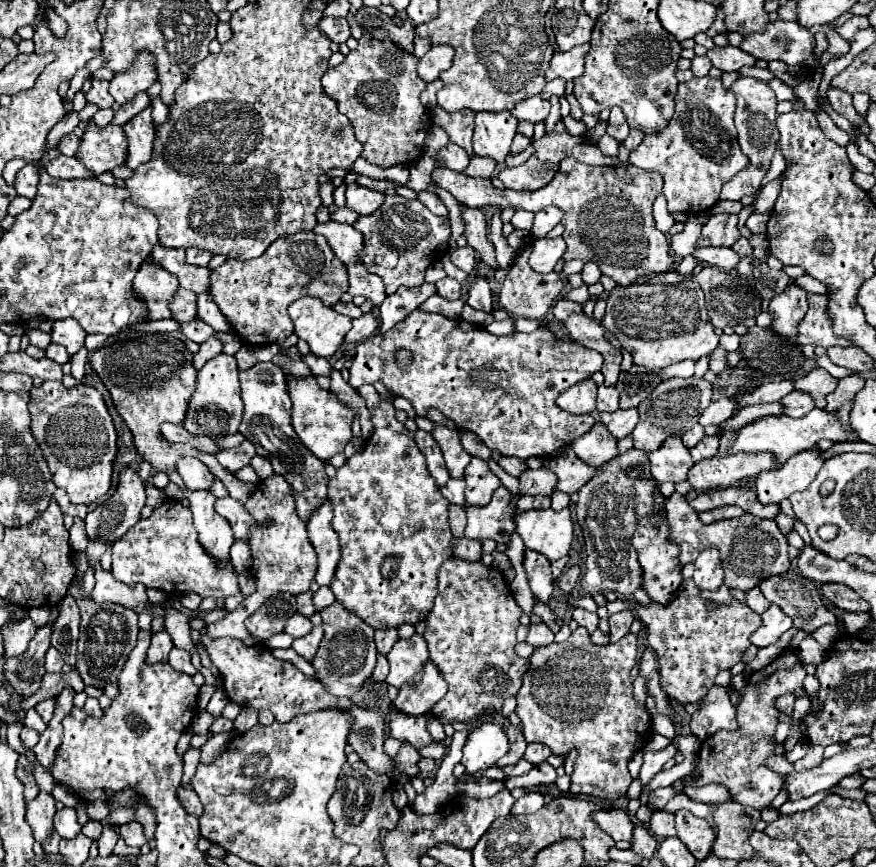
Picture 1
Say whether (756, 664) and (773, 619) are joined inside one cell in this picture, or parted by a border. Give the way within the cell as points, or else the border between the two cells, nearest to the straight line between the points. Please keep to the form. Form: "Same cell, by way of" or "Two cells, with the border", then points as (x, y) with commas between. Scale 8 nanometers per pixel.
Two cells, with the border (759, 648), (765, 648), (767, 646), (775, 644), (780, 639), (780, 637), (784, 633), (786, 633), (786, 631), (788, 631), (790, 628), (794, 626)

